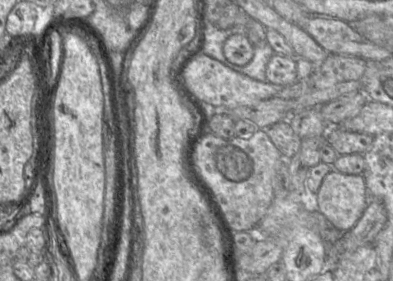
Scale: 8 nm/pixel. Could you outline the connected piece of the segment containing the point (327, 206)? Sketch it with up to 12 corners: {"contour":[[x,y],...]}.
{"contour":[[332,169],[315,207],[341,232],[369,203],[363,175]]}

